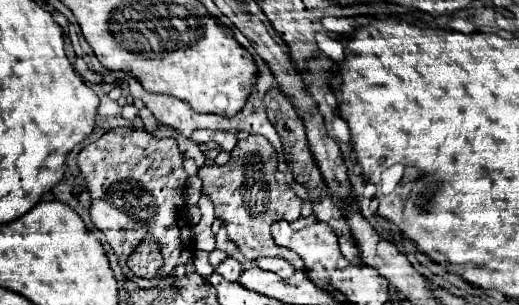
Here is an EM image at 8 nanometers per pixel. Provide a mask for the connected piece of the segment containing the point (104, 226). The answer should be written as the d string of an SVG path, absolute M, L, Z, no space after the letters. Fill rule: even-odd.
M132 128L110 130L98 142L86 146L78 154L78 168L92 196L90 218L96 224L96 228L106 236L108 244L120 258L122 266L126 266L124 262L146 236L156 240L160 246L160 252L164 258L162 272L172 272L176 266L186 264L192 258L192 250L194 250L192 230L188 228L188 214L182 212L186 210L184 192L186 192L186 178L188 178L182 162L184 162L184 154L178 150L178 144L174 138L156 140L146 130L132 130Z

